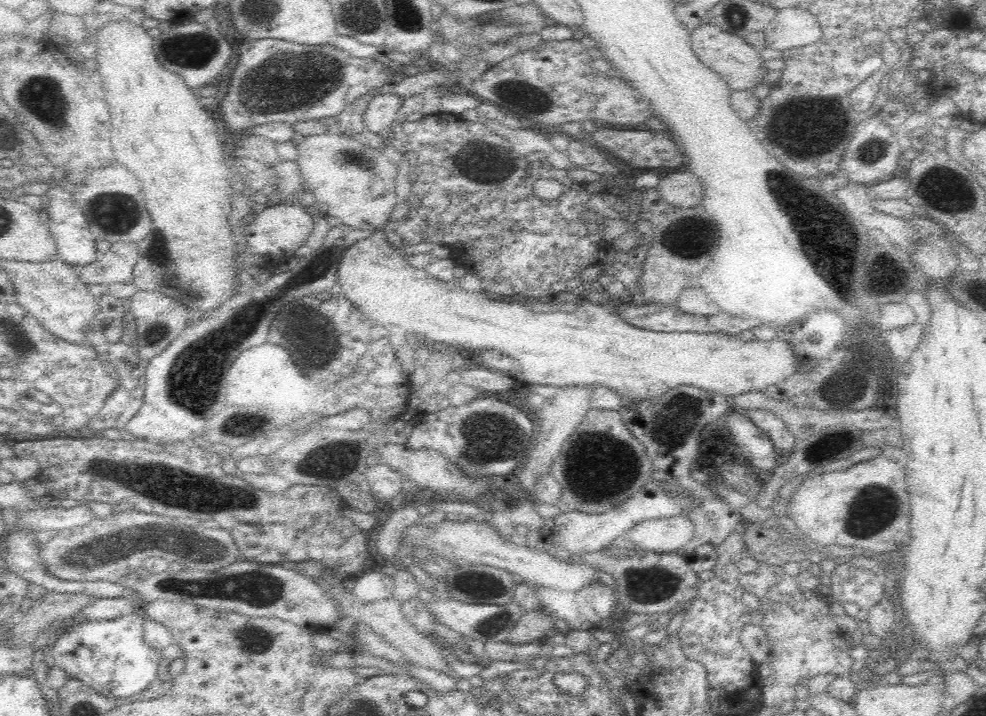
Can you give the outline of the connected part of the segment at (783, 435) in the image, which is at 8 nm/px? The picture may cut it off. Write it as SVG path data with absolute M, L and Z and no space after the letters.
M748 410L744 414L770 437L776 456L780 456L781 460L788 458L795 451L798 440L781 418L766 410Z

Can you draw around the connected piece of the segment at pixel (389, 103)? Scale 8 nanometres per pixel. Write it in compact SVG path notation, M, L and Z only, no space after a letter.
M377 93L364 115L364 124L370 132L379 133L399 120L399 110L405 100L394 93Z

